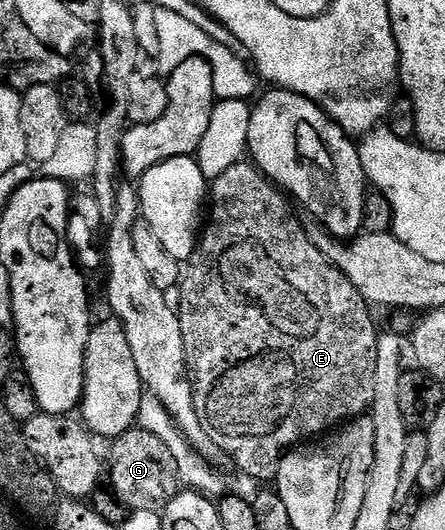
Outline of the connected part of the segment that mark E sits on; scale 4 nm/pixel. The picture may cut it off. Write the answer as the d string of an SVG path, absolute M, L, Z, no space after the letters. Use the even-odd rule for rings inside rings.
M239 163L223 171L210 185L210 212L206 224L198 238L198 244L192 258L183 266L178 284L180 303L178 312L181 321L182 340L185 344L185 363L188 365L188 381L193 387L194 410L219 452L228 456L242 472L256 481L272 481L276 476L276 466L280 458L289 449L295 449L301 443L307 443L329 431L335 430L341 423L365 416L374 403L374 367L378 363L378 339L373 310L364 301L358 289L346 275L331 265L312 243L309 232L300 227L292 214L293 206L289 198L277 186L273 185L255 164Z

